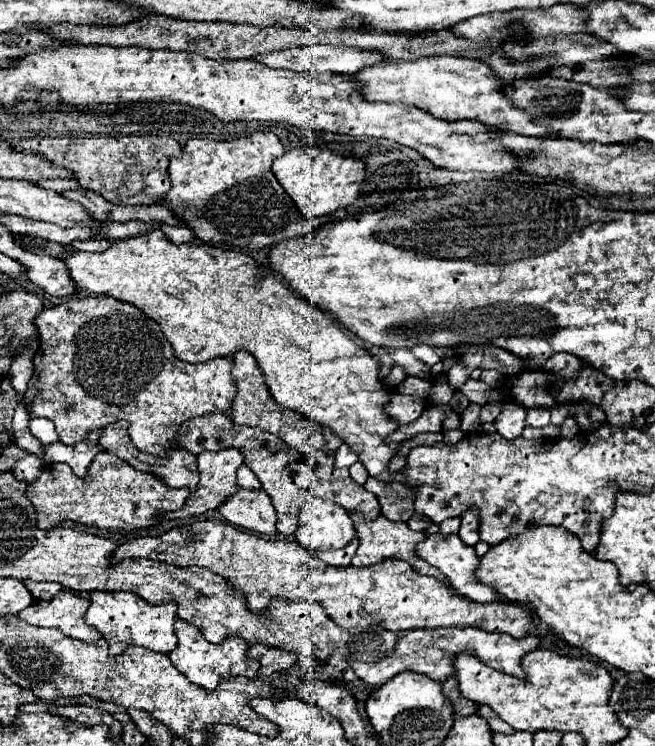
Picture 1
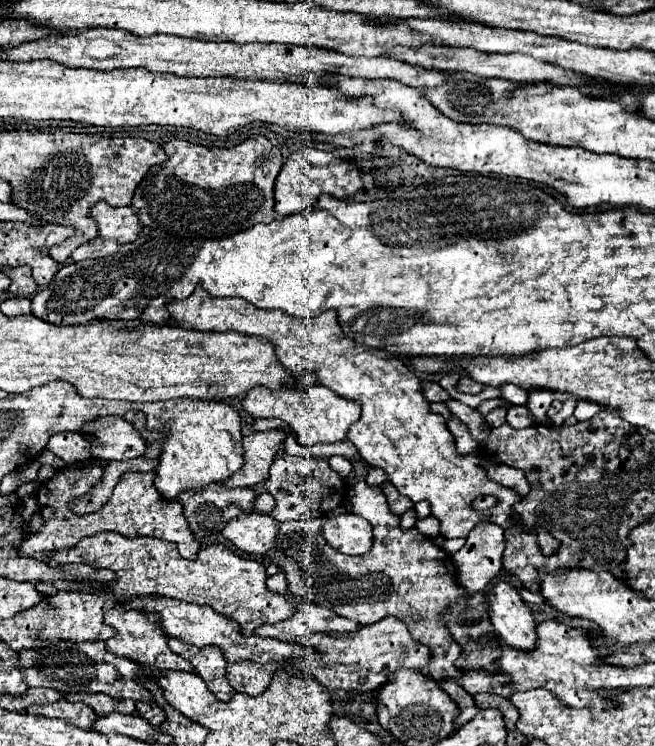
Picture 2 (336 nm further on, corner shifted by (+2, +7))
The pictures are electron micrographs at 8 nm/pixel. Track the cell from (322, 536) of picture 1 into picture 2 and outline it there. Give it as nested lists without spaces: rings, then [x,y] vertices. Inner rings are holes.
[[[340,514],[334,518],[326,518],[324,538],[332,548],[348,556],[366,554],[374,542],[370,522],[356,514]]]

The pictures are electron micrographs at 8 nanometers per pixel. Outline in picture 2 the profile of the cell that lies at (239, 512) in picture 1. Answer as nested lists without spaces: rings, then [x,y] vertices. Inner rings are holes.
[[[354,462],[354,472],[358,474],[356,486],[352,486],[349,495],[351,512],[364,517],[374,528],[374,544],[368,554],[346,556],[336,552],[324,538],[318,528],[318,520],[310,522],[284,522],[280,524],[266,514],[252,512],[242,518],[234,518],[224,530],[236,548],[248,554],[262,554],[270,558],[280,572],[288,578],[288,592],[300,596],[304,602],[314,602],[318,606],[330,606],[334,614],[358,620],[360,624],[374,624],[386,616],[396,616],[410,628],[410,634],[426,644],[432,650],[432,664],[428,668],[430,676],[446,690],[460,708],[456,726],[466,724],[476,712],[478,706],[474,698],[460,686],[446,682],[446,678],[458,678],[454,660],[460,656],[460,646],[452,640],[446,626],[440,622],[442,612],[450,602],[466,600],[464,590],[456,586],[456,568],[452,558],[422,536],[416,528],[402,530],[398,526],[398,516],[388,508],[386,496],[380,488],[372,488],[364,482],[368,464]]]

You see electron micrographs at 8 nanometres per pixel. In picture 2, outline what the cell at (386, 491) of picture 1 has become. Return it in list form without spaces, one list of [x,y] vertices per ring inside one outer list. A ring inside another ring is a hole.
[[[386,482],[386,484],[382,486],[382,492],[384,492],[386,498],[388,498],[388,506],[390,506],[390,510],[392,510],[394,514],[398,514],[398,516],[404,514],[406,510],[410,510],[410,508],[414,506],[414,502],[410,502],[410,498],[398,494],[398,490],[396,490],[390,482]]]

